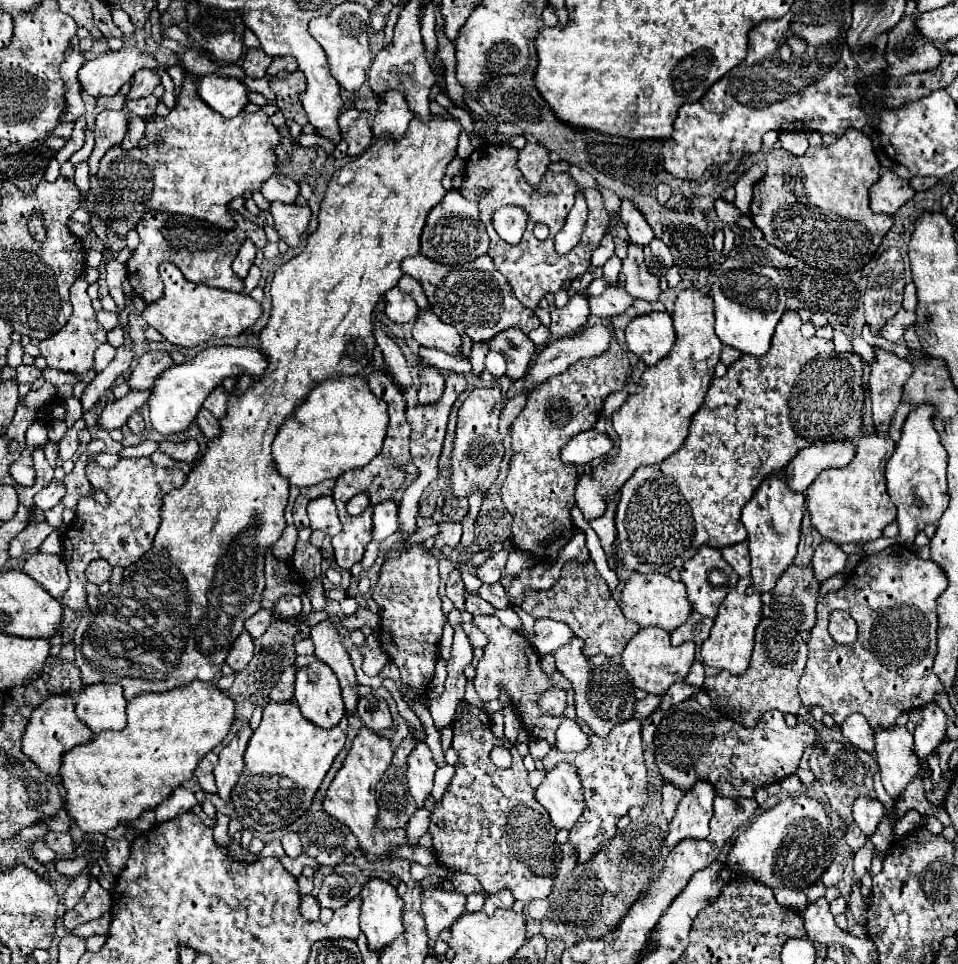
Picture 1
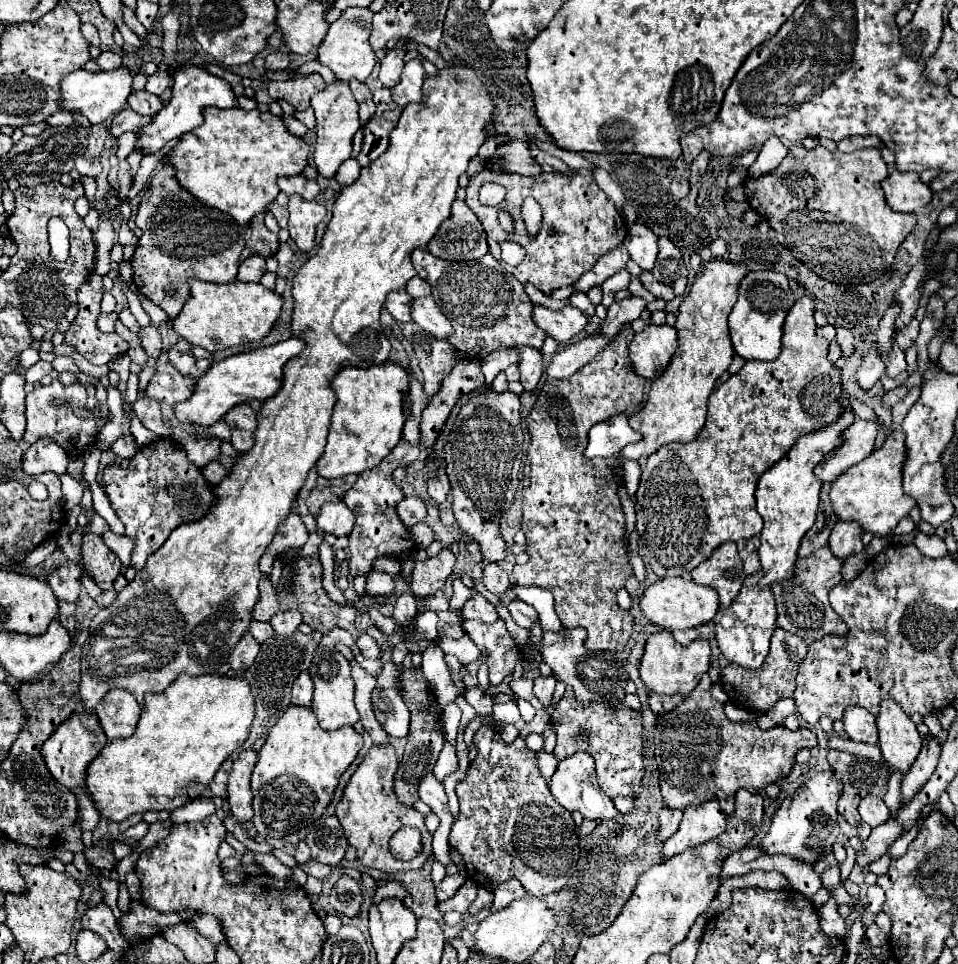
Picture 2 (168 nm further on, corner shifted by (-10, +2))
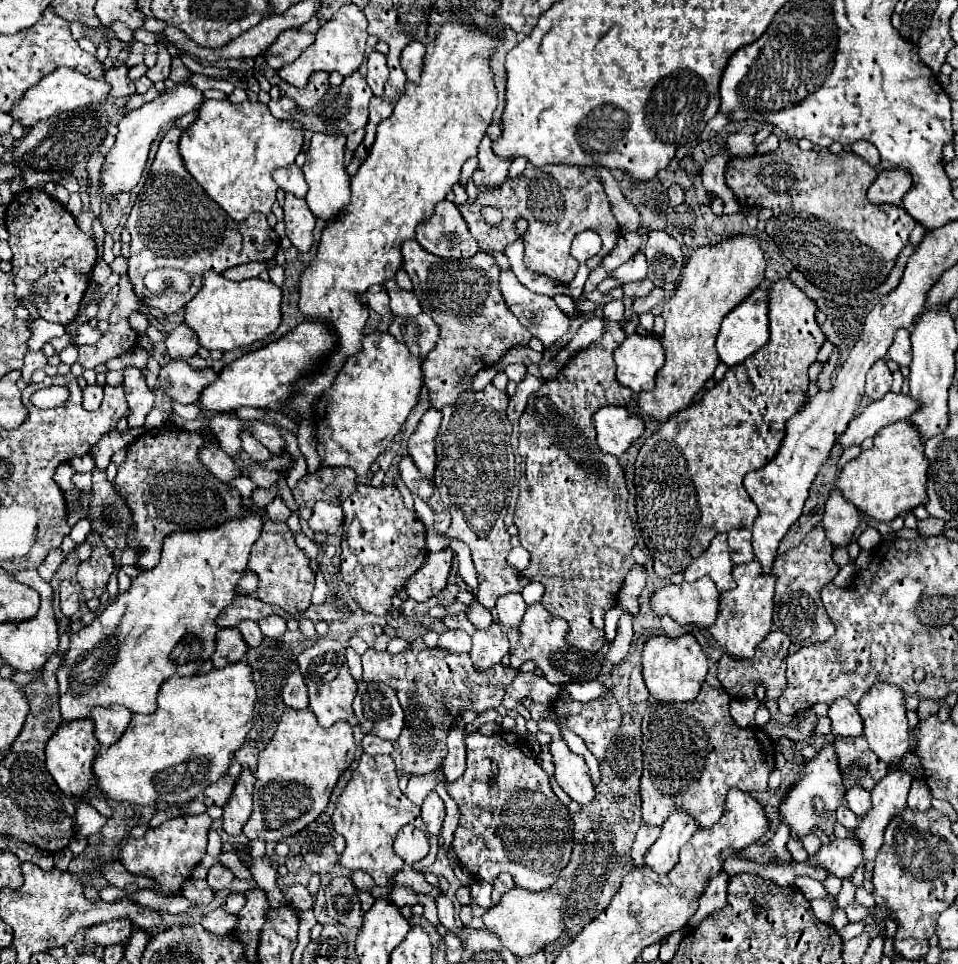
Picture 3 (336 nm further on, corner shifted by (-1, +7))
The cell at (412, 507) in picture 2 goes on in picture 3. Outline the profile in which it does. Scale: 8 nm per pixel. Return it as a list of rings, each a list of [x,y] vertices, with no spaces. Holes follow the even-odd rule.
[[[403,457],[403,459],[401,459],[399,471],[401,471],[401,479],[403,479],[405,487],[407,487],[411,493],[419,495],[423,501],[427,501],[427,499],[431,497],[431,493],[433,493],[435,487],[433,487],[433,483],[427,483],[427,481],[419,475],[417,467],[411,463],[411,457]]]

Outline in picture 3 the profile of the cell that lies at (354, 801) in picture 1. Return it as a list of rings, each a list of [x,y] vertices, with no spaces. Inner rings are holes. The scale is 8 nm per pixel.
[[[363,753],[359,763],[357,763],[357,769],[353,771],[349,783],[345,785],[345,789],[343,789],[343,793],[341,793],[341,797],[335,805],[333,817],[331,817],[335,831],[339,835],[343,835],[343,839],[347,843],[345,851],[341,853],[339,863],[345,869],[351,869],[351,871],[355,871],[355,869],[367,871],[375,879],[375,883],[381,885],[381,887],[387,887],[389,877],[395,871],[399,871],[405,863],[391,849],[393,839],[403,825],[415,825],[428,837],[429,855],[413,865],[415,871],[421,871],[423,867],[432,865],[439,849],[438,837],[430,835],[425,829],[425,823],[421,819],[421,809],[417,805],[413,805],[401,793],[397,781],[399,779],[397,779],[397,771],[395,771],[395,763],[393,763],[391,755],[371,757],[371,755]]]

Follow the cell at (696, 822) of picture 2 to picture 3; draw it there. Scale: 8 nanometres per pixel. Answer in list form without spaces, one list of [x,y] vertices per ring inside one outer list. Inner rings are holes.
[[[673,811],[663,823],[659,839],[645,853],[645,865],[657,873],[667,873],[677,861],[683,845],[691,841],[699,823],[685,811]]]

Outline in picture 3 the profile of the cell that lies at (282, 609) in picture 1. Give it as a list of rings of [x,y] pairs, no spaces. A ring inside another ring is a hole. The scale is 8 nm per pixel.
[[[269,615],[269,617],[263,617],[259,621],[259,627],[261,627],[261,633],[265,637],[271,637],[271,639],[277,639],[285,633],[285,619],[279,617],[279,615]]]

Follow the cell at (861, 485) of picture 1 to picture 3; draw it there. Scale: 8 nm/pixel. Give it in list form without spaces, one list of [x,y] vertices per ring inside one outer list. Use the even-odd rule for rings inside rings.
[[[899,421],[883,427],[875,439],[873,449],[861,451],[861,455],[849,461],[837,477],[837,489],[851,501],[865,517],[877,523],[889,523],[925,503],[925,483],[927,483],[927,459],[923,455],[923,441],[919,433],[907,423]]]

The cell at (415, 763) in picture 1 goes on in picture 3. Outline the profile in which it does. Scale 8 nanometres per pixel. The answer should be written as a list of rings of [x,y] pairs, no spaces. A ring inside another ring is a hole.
[[[431,791],[425,797],[425,801],[421,805],[421,815],[423,815],[423,821],[427,825],[427,831],[437,837],[439,829],[441,829],[441,823],[445,819],[445,805],[443,805],[441,797],[435,791]]]

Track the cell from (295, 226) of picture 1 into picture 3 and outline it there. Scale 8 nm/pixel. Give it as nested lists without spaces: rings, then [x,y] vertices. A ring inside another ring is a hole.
[[[291,193],[285,195],[283,211],[285,211],[287,237],[291,239],[293,247],[297,247],[301,253],[307,253],[311,249],[311,243],[313,243],[315,215],[307,207],[305,199],[299,199]]]

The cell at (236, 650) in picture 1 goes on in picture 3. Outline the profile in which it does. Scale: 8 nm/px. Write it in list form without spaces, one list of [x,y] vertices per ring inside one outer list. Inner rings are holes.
[[[227,627],[221,629],[217,635],[217,649],[213,653],[213,665],[217,669],[229,665],[229,663],[237,663],[243,659],[243,655],[247,653],[247,643],[243,641],[239,629]]]

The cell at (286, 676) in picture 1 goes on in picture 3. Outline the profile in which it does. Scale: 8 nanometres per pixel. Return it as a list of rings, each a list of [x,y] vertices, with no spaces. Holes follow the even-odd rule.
[[[295,671],[289,675],[285,687],[283,687],[283,701],[291,709],[307,709],[309,699],[307,699],[307,685],[303,681],[301,671]]]

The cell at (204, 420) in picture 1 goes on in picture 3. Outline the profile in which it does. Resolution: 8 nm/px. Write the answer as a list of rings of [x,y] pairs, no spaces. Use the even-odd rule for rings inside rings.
[[[247,431],[241,433],[241,443],[243,443],[243,451],[247,451],[251,455],[253,461],[265,461],[271,457],[271,453],[267,451],[267,447],[263,447],[257,439],[253,439]]]

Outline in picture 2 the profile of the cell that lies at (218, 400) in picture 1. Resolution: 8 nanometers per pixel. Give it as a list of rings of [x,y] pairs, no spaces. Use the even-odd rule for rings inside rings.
[[[248,404],[234,406],[234,408],[224,416],[224,422],[226,422],[230,428],[240,428],[240,430],[250,430],[250,432],[254,432],[256,426],[258,426],[256,412],[254,412]]]

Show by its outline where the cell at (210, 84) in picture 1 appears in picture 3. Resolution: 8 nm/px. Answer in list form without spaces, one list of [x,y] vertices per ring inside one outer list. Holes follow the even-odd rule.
[[[185,81],[185,83],[175,83],[171,89],[165,89],[151,103],[145,103],[143,107],[139,107],[135,111],[129,111],[121,119],[117,141],[115,141],[113,149],[107,153],[105,163],[101,167],[101,189],[107,195],[117,195],[119,191],[131,191],[139,183],[139,179],[141,179],[141,173],[145,169],[151,143],[155,141],[159,131],[163,127],[171,125],[175,119],[179,119],[179,117],[199,109],[203,105],[203,101],[205,101],[203,91],[199,91],[193,83]]]

